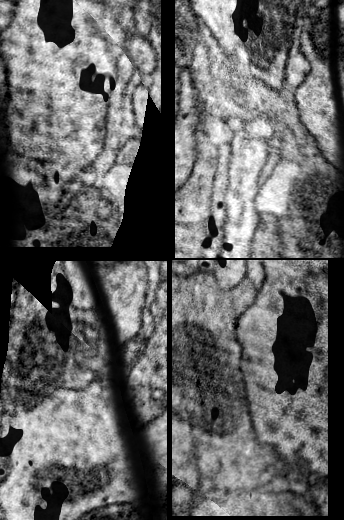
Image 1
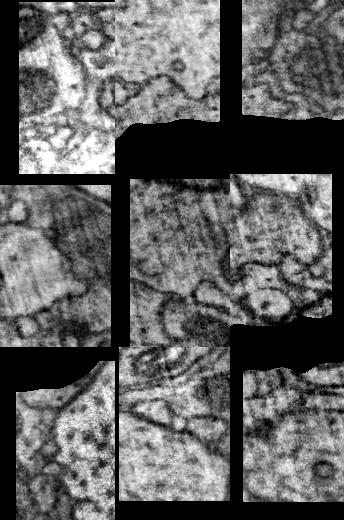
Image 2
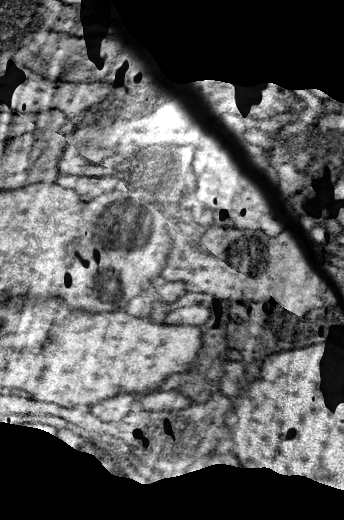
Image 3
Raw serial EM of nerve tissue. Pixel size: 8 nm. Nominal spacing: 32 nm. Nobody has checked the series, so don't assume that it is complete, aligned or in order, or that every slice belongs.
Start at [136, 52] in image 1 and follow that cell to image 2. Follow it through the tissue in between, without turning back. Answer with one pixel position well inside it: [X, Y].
[158, 413]

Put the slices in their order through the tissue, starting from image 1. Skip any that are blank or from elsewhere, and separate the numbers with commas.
1, 3, 2

